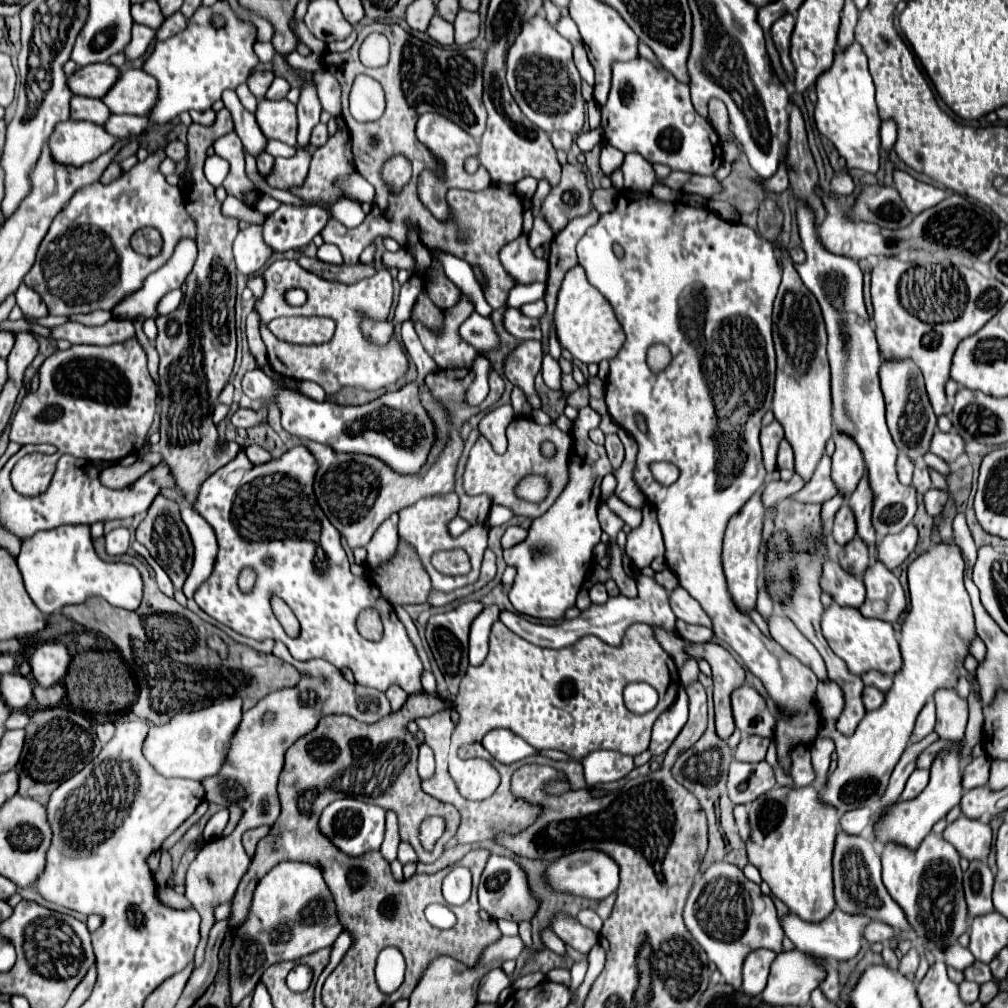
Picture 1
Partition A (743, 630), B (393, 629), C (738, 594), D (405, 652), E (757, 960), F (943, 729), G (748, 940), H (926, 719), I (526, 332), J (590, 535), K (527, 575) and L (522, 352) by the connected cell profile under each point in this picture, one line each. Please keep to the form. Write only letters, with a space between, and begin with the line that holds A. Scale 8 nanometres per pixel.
A
B D
C
E
F
G
H
I
J K
L

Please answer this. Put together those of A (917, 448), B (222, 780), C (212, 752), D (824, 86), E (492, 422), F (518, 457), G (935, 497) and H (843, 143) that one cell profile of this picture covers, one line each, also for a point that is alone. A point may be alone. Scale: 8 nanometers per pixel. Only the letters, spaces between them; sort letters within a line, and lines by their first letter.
A
B
C
D H
E
F
G

